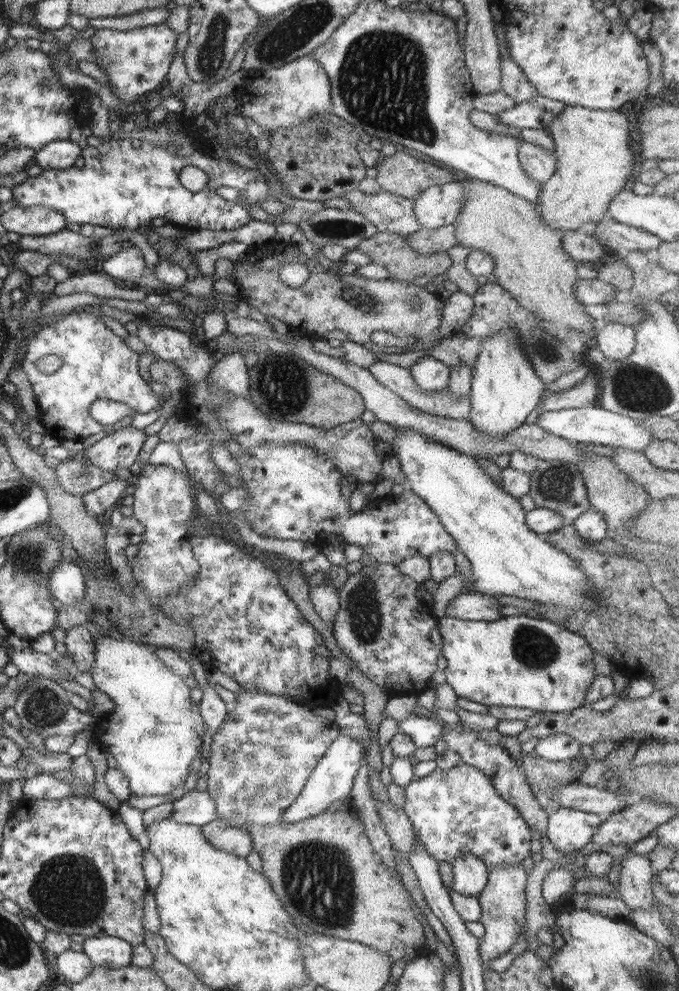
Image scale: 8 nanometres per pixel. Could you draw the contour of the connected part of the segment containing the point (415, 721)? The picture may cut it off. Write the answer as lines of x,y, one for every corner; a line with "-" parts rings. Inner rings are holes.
412,714
412,716
401,720
398,726
399,731
410,736
418,748
428,748
440,740
443,724
442,719
432,720

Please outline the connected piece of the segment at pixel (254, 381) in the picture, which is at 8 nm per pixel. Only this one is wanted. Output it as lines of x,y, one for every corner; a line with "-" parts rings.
274,352
266,358
260,358
247,371
250,401
268,419
328,430
340,424
360,421
365,411
365,402
357,390
320,372
290,352

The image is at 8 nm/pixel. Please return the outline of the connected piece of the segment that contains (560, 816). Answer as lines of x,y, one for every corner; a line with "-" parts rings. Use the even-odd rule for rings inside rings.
560,807
549,813
546,836
565,857
582,850
591,842
602,823
601,816
597,814

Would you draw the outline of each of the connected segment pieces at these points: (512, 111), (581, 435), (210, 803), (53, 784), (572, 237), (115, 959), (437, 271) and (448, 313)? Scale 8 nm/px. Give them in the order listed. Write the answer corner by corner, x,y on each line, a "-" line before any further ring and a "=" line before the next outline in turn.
538,95
534,100
516,103
497,117
504,126
516,128
546,129
554,117
566,106
556,100
=
596,405
588,408
542,412
538,416
536,424
544,429
544,431
572,443
626,448
626,450
634,450
640,453
643,453
644,448
654,440
650,432
640,427
639,422
634,421
632,418
621,416
620,414
613,414
=
188,791
172,803
173,818
178,824
192,824
203,827
217,818
214,799
207,791
=
32,771
32,776
28,777
23,785
23,798
26,799
62,800
70,795
70,784
56,779
52,774
35,774
=
568,230
562,235
562,246
577,263
591,264
607,250
593,237
581,230
=
116,936
86,937
82,946
93,966
118,969
131,965
133,947
=
378,232
358,243
354,249
365,252
370,256
372,263
386,268
390,274
389,278
395,281
410,283
419,276
439,279
439,275
444,274
451,265
451,258
445,251
434,254
418,254
407,243
407,235
394,234
393,232
=
462,291
452,292
442,308
441,324
438,328
443,338
452,338
460,333
466,321
473,315
474,307
475,302
469,294

